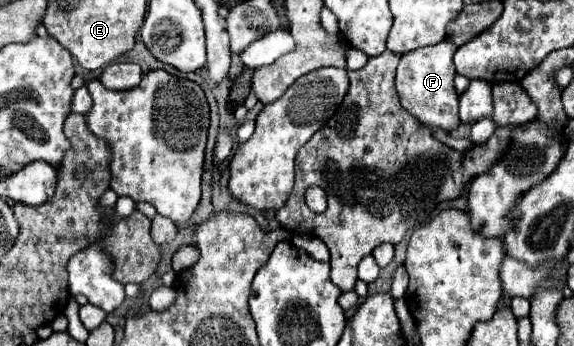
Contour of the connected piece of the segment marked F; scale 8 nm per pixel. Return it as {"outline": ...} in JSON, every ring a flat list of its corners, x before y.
{"outline":[[441,41,433,47,421,47,403,53,401,63,397,67,397,91,401,97,401,105,427,127,441,127,445,131,451,131,457,129,459,125,459,113,457,113,459,97,453,87,455,51,457,45,453,45,451,41]]}

